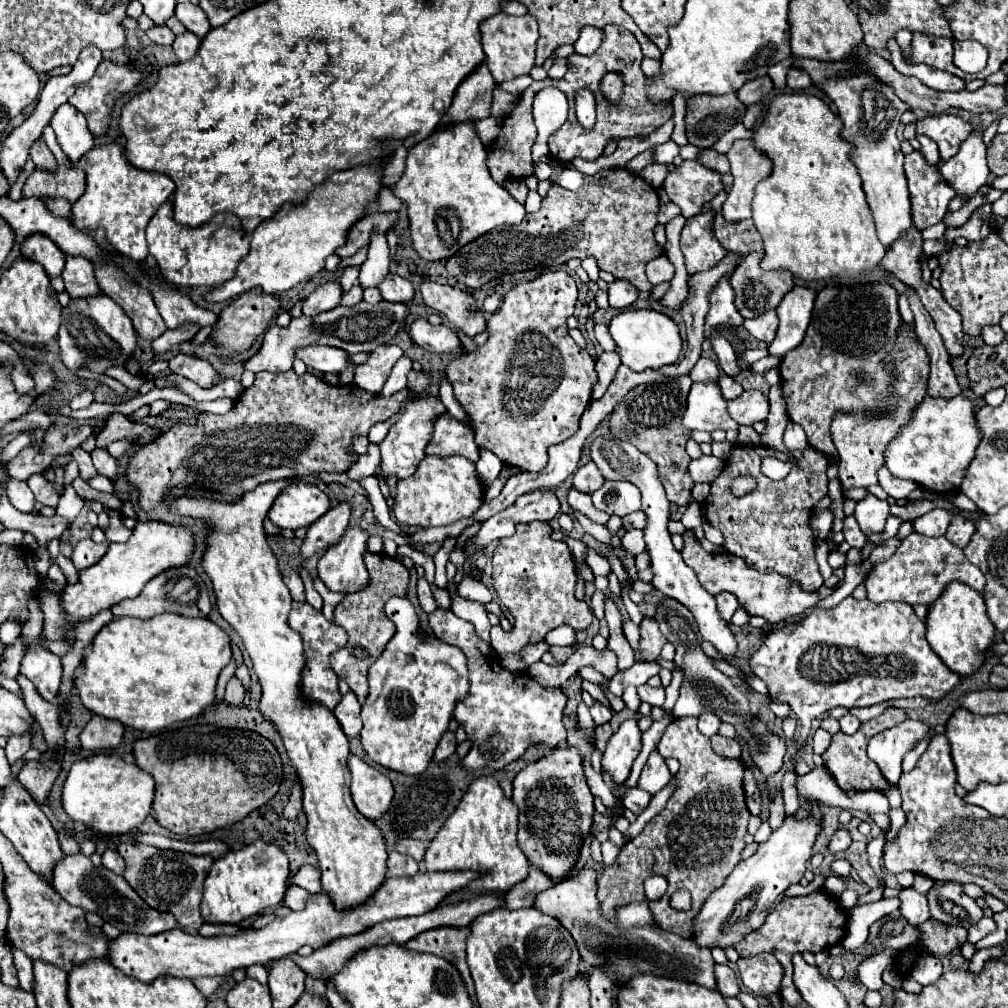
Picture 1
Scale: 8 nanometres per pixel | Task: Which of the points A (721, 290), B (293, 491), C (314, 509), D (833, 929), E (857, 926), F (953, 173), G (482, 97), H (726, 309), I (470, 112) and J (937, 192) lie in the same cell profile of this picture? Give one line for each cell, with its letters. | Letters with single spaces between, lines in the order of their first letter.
A H
B C
D
E
F
G I
J

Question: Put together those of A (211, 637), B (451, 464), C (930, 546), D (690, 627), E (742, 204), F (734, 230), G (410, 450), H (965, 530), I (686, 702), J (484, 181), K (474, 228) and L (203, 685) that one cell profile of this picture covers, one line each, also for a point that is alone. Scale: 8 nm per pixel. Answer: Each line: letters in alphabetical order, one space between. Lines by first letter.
A L
B
C
D I
E
F
G
H
J K

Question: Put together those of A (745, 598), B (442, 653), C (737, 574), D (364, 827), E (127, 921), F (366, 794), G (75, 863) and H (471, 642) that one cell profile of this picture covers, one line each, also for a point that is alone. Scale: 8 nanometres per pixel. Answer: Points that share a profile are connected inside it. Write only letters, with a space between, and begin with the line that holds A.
A C
B
D
E G
F
H

